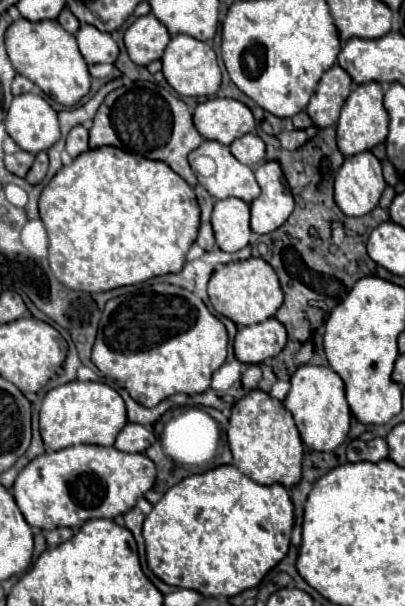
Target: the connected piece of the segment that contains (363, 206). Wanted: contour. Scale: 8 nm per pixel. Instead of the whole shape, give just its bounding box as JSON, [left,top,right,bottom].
[334,152,386,216]

